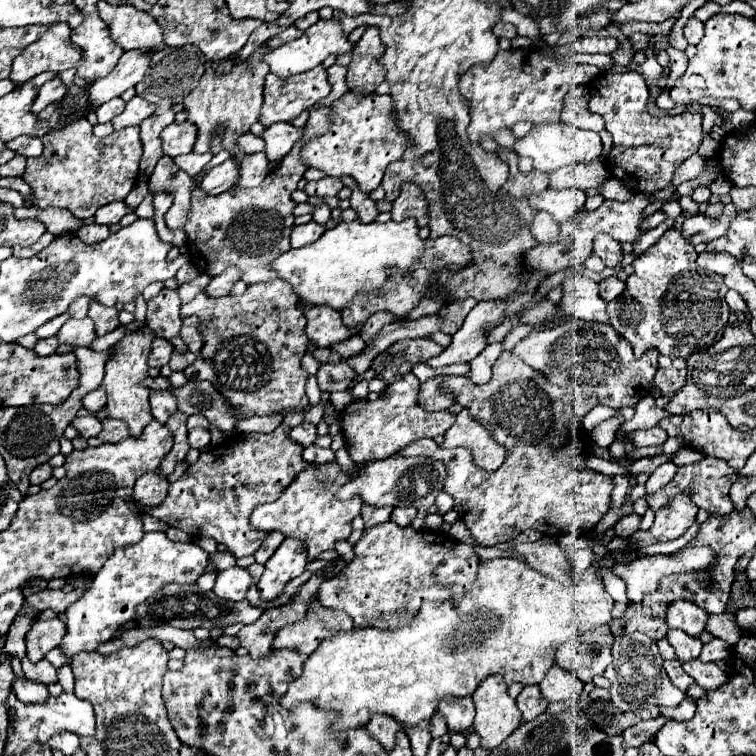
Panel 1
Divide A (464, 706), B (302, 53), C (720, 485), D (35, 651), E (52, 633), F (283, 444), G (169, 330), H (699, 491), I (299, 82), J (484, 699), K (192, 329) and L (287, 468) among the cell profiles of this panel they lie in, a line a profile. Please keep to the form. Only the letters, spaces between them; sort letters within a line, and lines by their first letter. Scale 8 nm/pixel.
A
B
C H
D E
F L
G
I
J
K

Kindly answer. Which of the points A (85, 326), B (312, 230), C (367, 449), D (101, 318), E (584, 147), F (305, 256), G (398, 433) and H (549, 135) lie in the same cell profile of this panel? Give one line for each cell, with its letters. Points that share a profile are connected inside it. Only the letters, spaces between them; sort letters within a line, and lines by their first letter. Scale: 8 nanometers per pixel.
A
B
C G
D
E H
F

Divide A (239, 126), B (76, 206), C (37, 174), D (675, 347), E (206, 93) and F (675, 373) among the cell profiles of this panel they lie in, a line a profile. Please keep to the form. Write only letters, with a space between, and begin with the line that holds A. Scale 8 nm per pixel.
A E
B C
D
F

